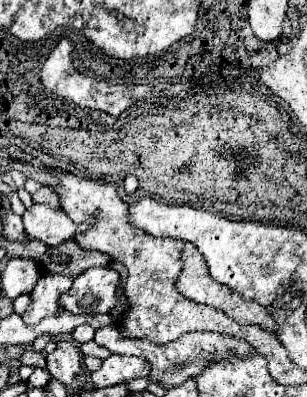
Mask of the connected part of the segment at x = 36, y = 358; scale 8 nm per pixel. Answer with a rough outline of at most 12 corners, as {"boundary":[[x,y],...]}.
{"boundary":[[27,350],[19,356],[21,364],[45,366],[45,354]]}

